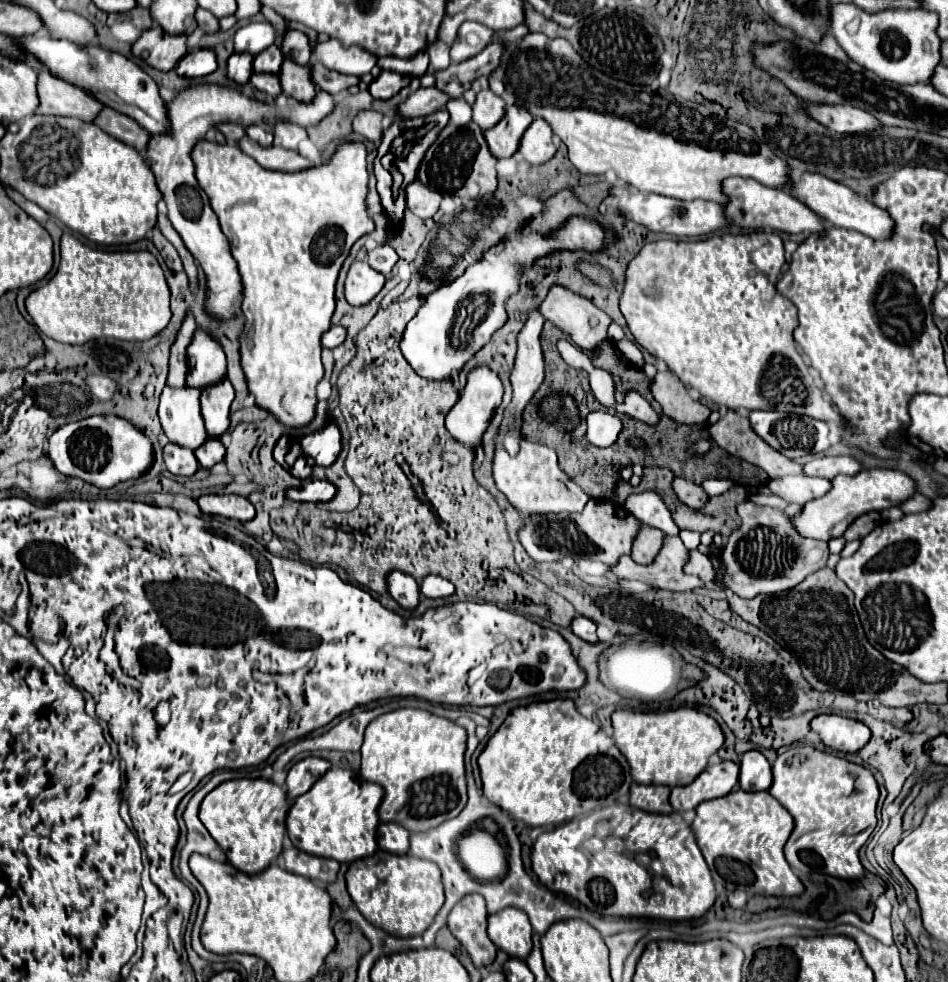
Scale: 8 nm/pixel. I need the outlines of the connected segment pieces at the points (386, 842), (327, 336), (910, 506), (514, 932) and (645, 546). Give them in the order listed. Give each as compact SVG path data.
M381 824L377 830L377 844L385 852L405 854L409 850L409 832L401 824Z
M331 326L325 334L323 334L323 348L337 348L339 344L343 344L343 340L345 340L345 328L341 328L341 326Z
M913 494L911 498L907 498L905 502L899 504L899 508L903 510L903 514L921 512L921 510L925 510L925 508L929 508L929 506L931 506L931 500L925 498L925 496L921 496L921 494Z
M505 908L489 916L487 934L491 942L513 958L527 958L533 948L533 928L527 914L519 908Z
M647 524L639 526L639 532L633 540L633 552L631 558L637 564L649 564L653 562L662 547L664 533Z

